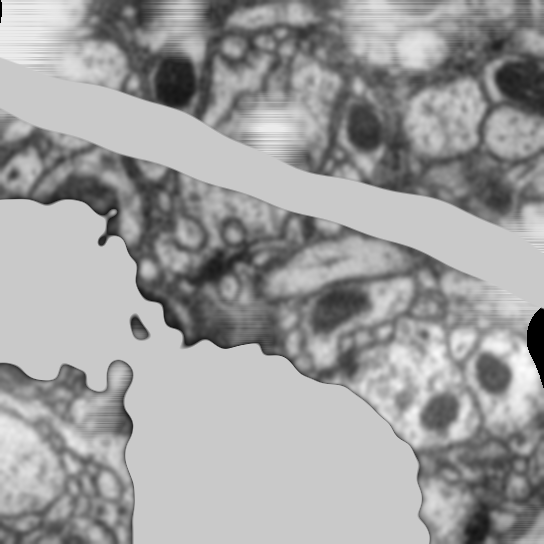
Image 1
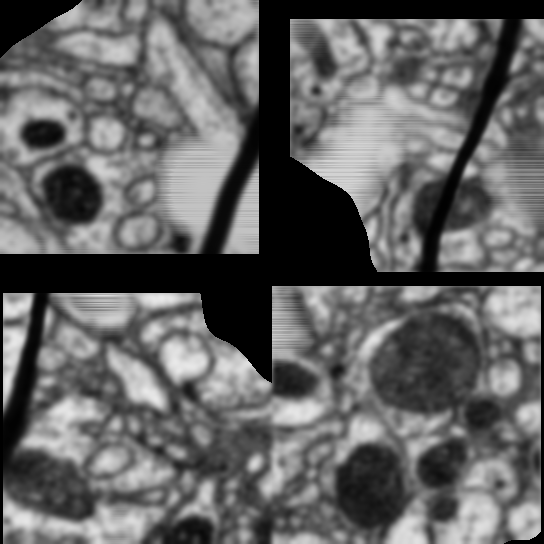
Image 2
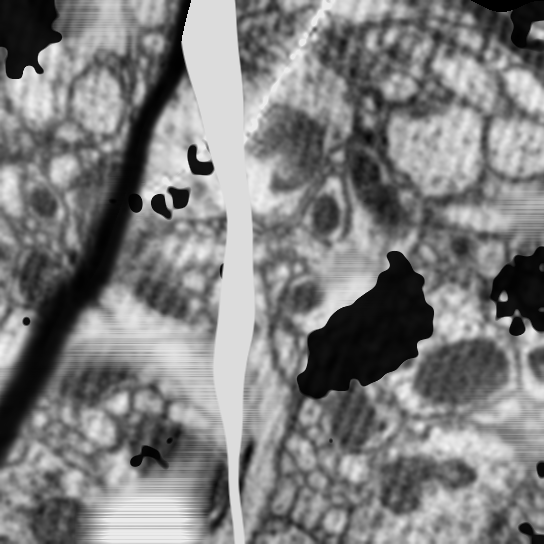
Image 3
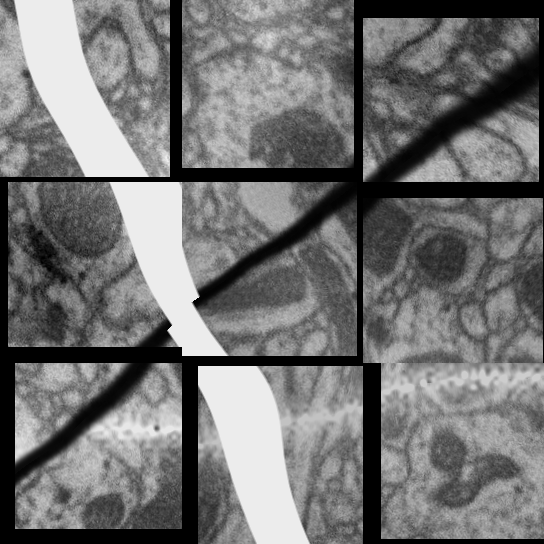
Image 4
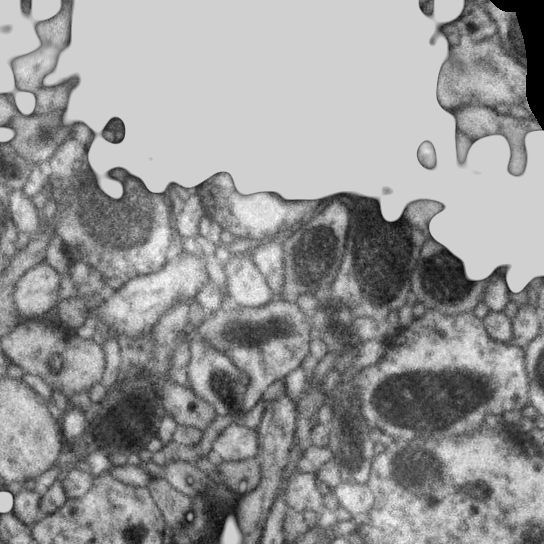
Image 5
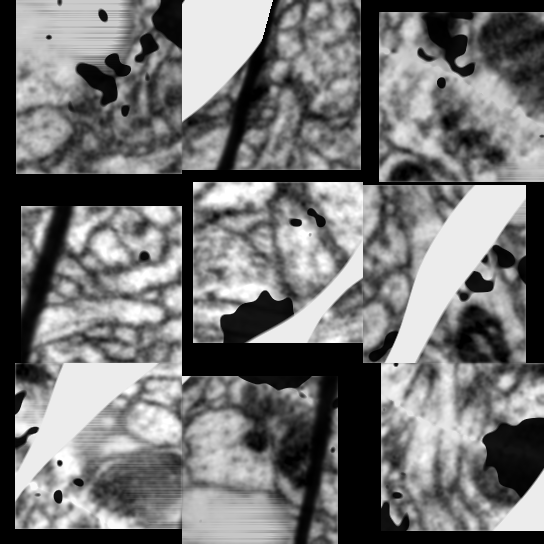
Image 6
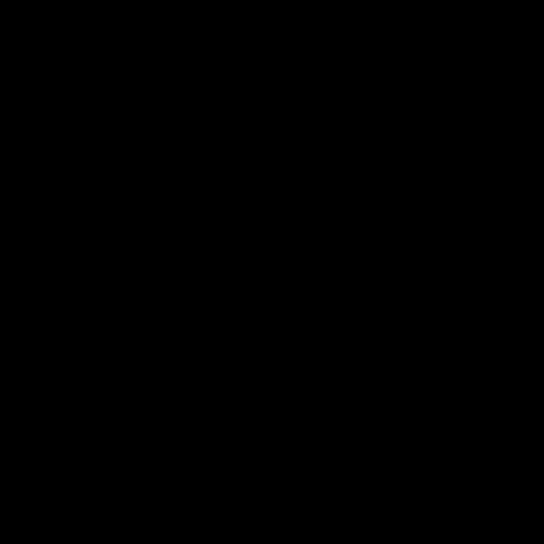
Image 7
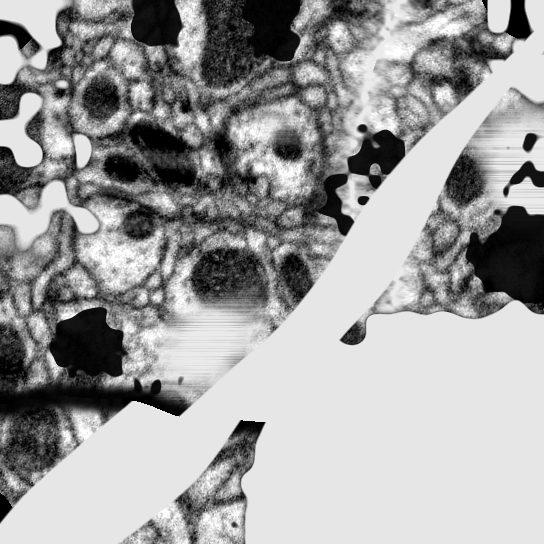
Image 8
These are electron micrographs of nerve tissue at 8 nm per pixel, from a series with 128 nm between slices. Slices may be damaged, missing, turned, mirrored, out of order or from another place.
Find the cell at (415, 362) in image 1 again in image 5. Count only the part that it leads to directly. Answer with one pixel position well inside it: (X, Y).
(440, 377)

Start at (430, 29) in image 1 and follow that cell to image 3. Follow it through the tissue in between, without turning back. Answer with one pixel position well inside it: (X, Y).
(462, 73)

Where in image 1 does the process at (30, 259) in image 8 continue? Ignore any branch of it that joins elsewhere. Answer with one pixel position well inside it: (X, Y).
(513, 136)

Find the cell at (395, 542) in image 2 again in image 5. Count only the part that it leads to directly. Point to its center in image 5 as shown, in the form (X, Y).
(36, 292)

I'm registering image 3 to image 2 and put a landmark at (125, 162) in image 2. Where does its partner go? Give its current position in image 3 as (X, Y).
(462, 311)

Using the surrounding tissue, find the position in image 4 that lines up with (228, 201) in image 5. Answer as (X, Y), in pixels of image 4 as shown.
(238, 187)

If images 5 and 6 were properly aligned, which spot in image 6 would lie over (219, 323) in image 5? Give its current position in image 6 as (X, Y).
(26, 252)

